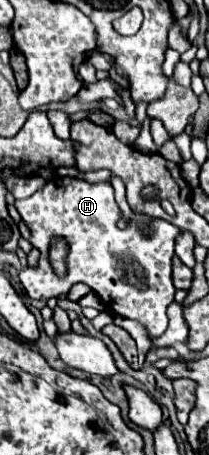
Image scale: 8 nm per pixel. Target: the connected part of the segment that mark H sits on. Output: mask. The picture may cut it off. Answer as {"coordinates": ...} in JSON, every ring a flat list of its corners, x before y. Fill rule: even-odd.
{"coordinates":[[78,177,50,179,42,191,16,201,16,209,32,231,30,243,42,253,38,269,20,271,20,283,28,297,48,301,52,297,66,295,74,283,86,283,108,309,144,325,150,339,156,339,166,331,166,307,174,301,176,293,170,265,176,237,182,233,178,227,168,221,154,219,152,229,158,233,152,237,144,237,134,223,120,227,118,223,122,223,122,213,114,201,112,185,88,183],[54,235,66,237,70,243,66,259,68,275,64,279,60,279,48,263,48,245]]}

